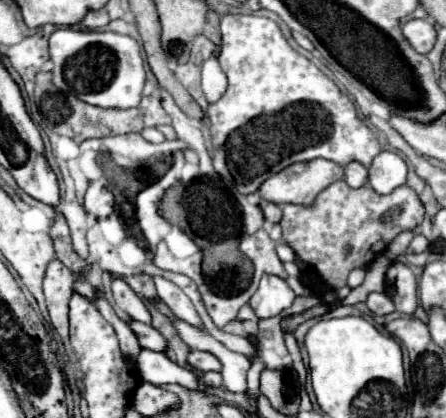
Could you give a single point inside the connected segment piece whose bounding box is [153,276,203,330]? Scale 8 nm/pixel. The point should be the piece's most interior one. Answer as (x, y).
(179, 304)

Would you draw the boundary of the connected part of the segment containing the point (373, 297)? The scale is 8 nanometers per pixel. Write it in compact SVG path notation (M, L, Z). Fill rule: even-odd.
M373 292L373 294L369 294L369 298L367 298L365 304L369 306L369 310L373 314L379 314L379 316L387 316L387 314L391 314L395 310L393 300L385 292Z

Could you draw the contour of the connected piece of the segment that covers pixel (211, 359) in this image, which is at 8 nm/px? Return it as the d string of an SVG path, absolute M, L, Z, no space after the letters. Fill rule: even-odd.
M193 350L193 352L189 354L187 362L189 362L189 366L200 372L220 372L222 367L221 362L219 362L213 354L209 354L209 352L195 352L195 350Z

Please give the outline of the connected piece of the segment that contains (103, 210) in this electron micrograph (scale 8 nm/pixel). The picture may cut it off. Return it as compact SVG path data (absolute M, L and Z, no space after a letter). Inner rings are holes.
M107 180L93 182L85 194L85 210L93 218L107 218L111 216L114 209L114 196L107 188Z

